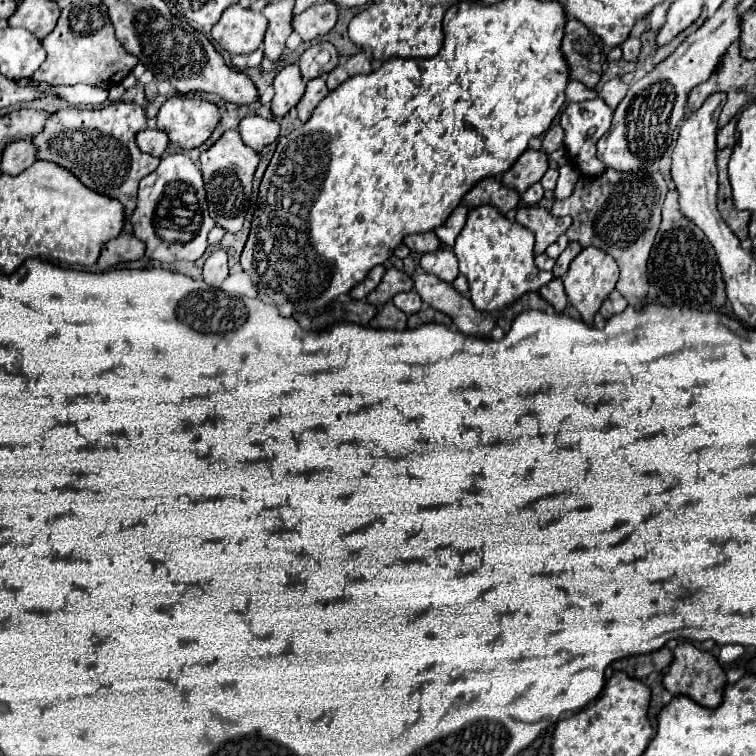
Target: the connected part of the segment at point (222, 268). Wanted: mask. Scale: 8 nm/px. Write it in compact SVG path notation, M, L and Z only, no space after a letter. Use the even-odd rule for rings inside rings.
M215 252L203 266L203 280L209 286L221 286L227 276L229 276L227 254L225 252Z

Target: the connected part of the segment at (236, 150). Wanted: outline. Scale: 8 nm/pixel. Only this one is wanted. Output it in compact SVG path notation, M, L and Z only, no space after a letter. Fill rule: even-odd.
M225 130L223 136L201 154L201 172L205 180L209 216L227 232L239 232L253 194L253 174L259 164L259 154L247 148L237 130Z

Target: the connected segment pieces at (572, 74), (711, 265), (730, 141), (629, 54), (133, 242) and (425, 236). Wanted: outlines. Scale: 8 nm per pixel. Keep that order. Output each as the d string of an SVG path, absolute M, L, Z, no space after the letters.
M569 18L565 24L561 52L569 66L569 78L583 82L587 88L595 88L599 82L599 72L607 62L603 42L583 24Z
M667 192L663 204L663 222L657 232L649 262L649 298L651 304L661 306L685 306L701 312L717 312L725 306L725 282L717 264L715 250L703 230L699 230L691 220L687 220L677 202L677 192Z
M731 120L725 128L717 132L717 150L721 148L733 148L735 146L735 120Z
M627 38L621 44L621 48L623 48L623 60L635 62L639 58L639 52L641 52L641 42L639 42L639 38Z
M121 232L115 240L107 242L103 246L103 252L99 256L99 270L109 270L119 262L129 262L129 260L141 260L145 254L145 244L135 238L129 232Z
M423 232L423 234L411 234L405 238L405 244L413 252L437 252L441 248L441 242L435 232Z

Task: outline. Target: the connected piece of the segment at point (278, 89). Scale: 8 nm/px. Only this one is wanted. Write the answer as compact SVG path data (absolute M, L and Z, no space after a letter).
M289 64L285 66L273 80L273 88L275 88L275 96L271 100L271 112L275 116L285 116L295 104L297 100L303 96L305 92L305 82L301 78L299 66L297 64Z

